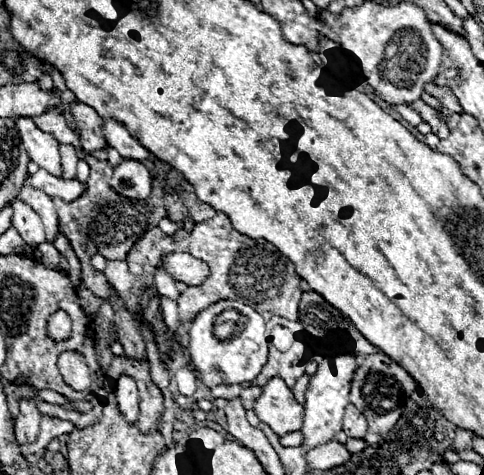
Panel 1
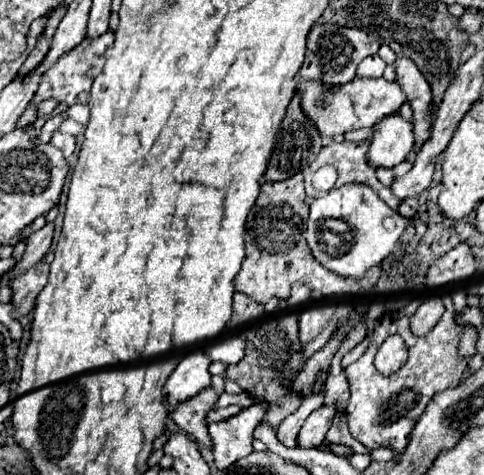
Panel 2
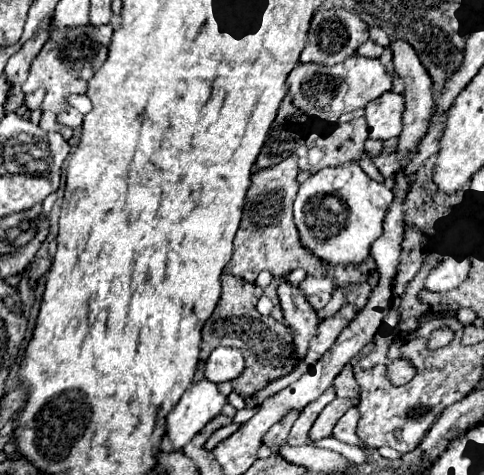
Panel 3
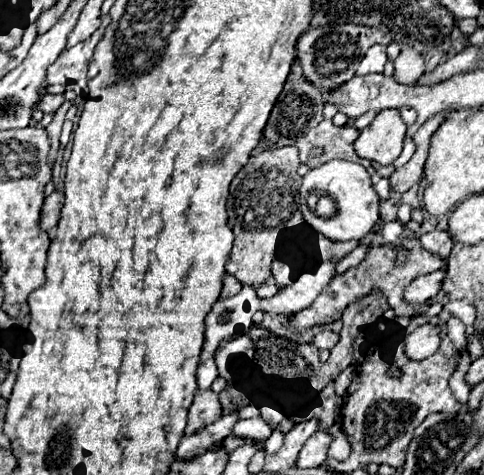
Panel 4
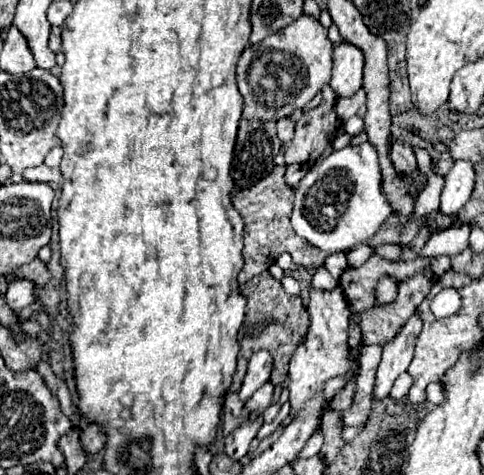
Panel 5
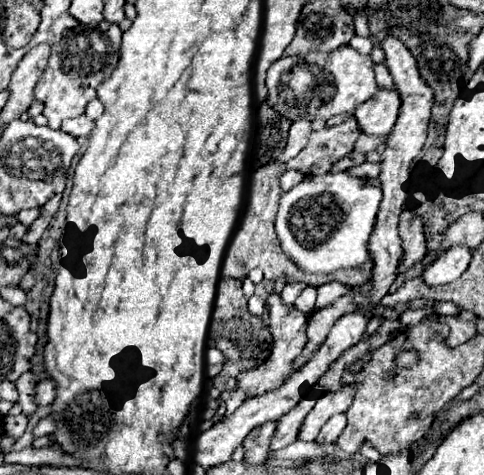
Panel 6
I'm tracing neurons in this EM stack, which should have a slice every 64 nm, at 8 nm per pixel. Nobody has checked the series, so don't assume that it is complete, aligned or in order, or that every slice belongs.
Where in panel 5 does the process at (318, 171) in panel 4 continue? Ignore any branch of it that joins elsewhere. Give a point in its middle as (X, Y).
(355, 208)

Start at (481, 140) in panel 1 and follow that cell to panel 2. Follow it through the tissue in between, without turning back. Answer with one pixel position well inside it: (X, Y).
(69, 82)

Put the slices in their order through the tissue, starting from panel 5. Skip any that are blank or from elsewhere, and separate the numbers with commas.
5, 6, 3, 2, 1, 4

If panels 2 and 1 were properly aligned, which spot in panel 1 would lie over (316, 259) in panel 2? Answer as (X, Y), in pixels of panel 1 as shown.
(214, 298)

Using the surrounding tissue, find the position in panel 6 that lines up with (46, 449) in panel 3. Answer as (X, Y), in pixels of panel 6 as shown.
(70, 448)

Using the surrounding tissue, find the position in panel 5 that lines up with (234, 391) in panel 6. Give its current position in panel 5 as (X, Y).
(296, 382)

